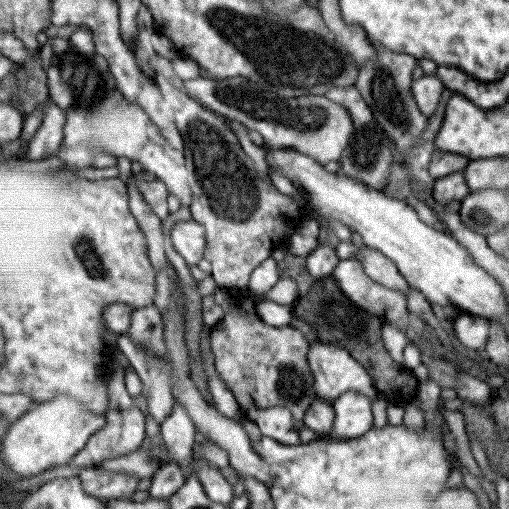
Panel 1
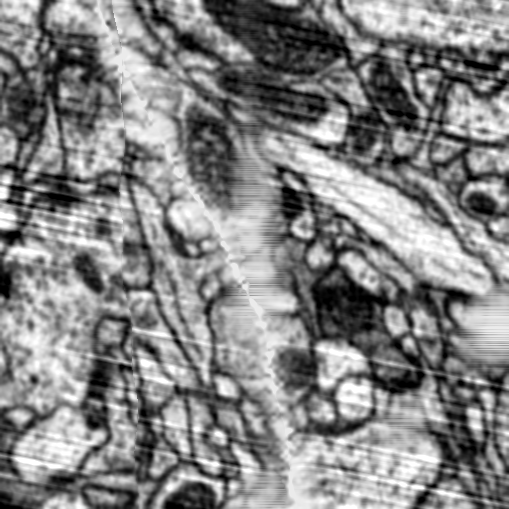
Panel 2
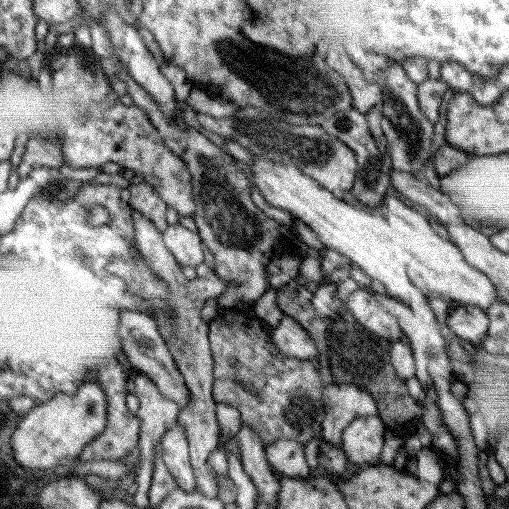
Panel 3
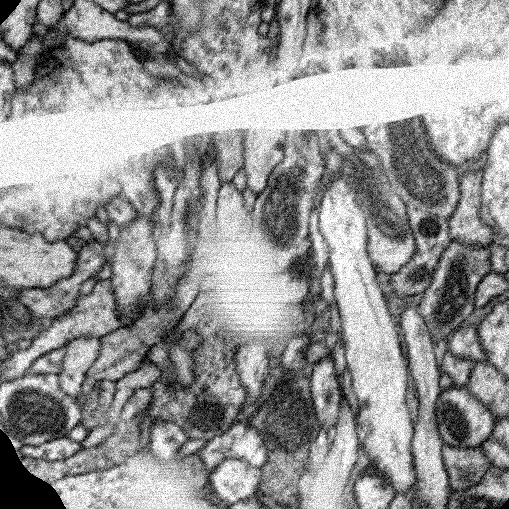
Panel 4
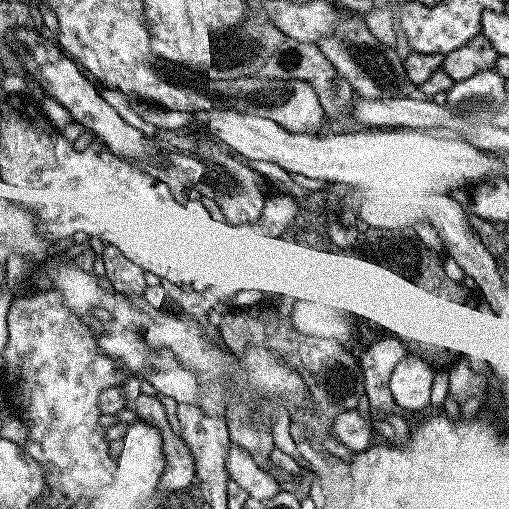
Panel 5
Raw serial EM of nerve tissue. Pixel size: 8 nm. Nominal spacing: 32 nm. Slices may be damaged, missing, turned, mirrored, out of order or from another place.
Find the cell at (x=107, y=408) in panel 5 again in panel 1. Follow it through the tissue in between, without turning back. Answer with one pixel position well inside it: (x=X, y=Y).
(x=118, y=318)

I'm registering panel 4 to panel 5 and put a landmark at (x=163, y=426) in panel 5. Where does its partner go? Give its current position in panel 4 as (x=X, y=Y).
(x=82, y=274)

